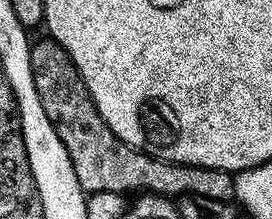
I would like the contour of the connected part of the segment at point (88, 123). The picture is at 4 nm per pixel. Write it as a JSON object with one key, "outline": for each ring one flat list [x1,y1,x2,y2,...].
{"outline":[[44,36,41,42,31,43,30,68,38,100,42,100,48,116,54,119,57,127,70,125,74,129,61,129,59,135,85,193,110,191,124,194,127,193,126,190,136,190,135,192,156,193,171,198,195,196,212,202,228,202,235,197,235,177,227,170,202,169,163,162,118,140,97,113,87,93,79,88,79,79,75,77,78,72,76,65,72,63,70,55,56,43,55,38]]}

